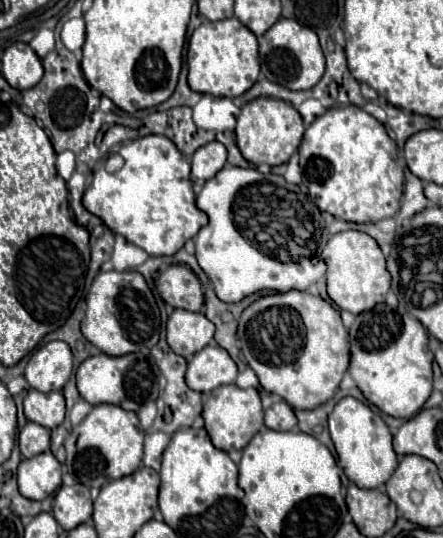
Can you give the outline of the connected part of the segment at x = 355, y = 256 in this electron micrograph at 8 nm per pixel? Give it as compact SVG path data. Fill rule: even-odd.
M343 231L333 235L325 245L321 259L327 263L327 293L339 309L359 315L385 301L391 277L379 245L367 233Z

